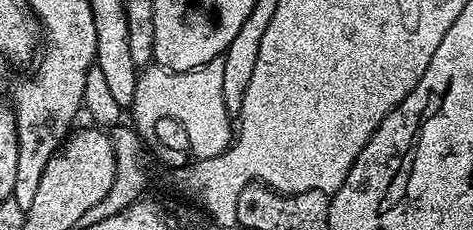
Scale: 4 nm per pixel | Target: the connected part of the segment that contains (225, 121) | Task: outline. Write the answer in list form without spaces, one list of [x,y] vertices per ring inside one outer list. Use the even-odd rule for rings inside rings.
[[[224,56],[182,73],[173,73],[156,63],[144,66],[137,74],[135,99],[131,106],[131,121],[137,132],[148,134],[160,117],[175,119],[186,129],[191,139],[189,153],[195,155],[197,161],[219,156],[235,136],[234,122],[229,119],[223,101],[223,65]]]

